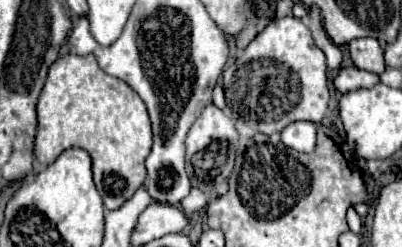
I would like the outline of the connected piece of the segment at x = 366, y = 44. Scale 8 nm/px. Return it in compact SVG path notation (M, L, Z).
M372 37L354 39L354 41L350 41L348 47L350 47L350 57L356 67L376 73L376 75L384 73L386 65L382 59L382 47L376 39L372 39Z

